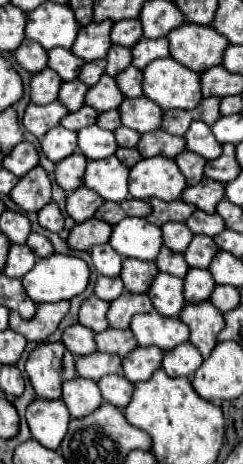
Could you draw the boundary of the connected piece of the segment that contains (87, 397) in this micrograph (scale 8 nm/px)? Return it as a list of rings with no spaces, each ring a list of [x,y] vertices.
[[[75,377],[73,381],[65,381],[63,401],[65,401],[71,417],[85,417],[103,403],[103,397],[101,397],[101,391],[95,381]]]

